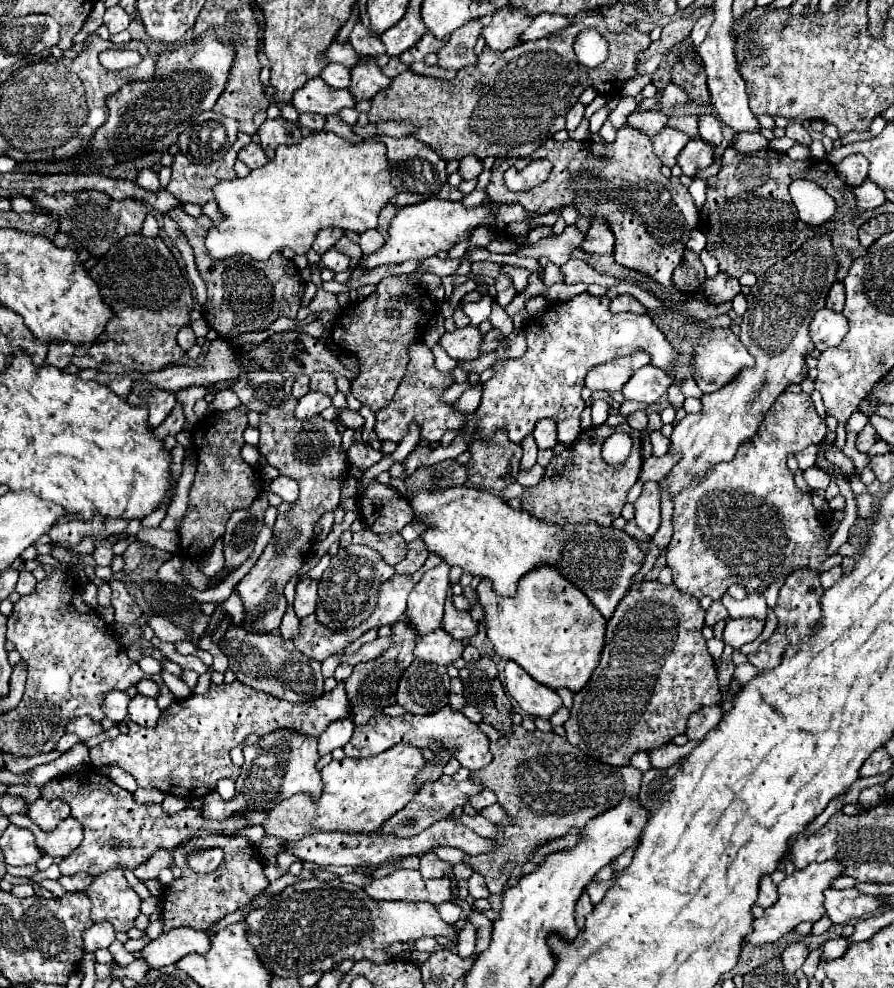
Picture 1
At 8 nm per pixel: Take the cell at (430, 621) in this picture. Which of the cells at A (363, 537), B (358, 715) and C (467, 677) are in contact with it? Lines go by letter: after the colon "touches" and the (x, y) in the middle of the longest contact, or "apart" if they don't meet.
A: apart
B: touches (409, 626)
C: apart

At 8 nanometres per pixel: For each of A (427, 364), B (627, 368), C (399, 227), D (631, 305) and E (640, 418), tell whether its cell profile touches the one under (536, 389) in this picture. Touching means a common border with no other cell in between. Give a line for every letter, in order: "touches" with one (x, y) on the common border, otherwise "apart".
A: touches (467, 422)
B: touches (617, 358)
C: apart
D: touches (623, 312)
E: apart

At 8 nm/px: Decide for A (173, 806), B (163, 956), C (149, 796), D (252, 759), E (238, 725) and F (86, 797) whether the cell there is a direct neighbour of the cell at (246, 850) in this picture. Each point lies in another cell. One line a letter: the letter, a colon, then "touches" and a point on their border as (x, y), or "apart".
A: apart
B: touches (185, 926)
C: apart
D: apart
E: apart
F: touches (212, 835)

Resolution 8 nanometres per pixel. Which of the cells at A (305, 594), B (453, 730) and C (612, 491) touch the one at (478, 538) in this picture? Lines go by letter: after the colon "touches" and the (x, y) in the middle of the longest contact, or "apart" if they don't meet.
A: apart
B: apart
C: touches (565, 524)

